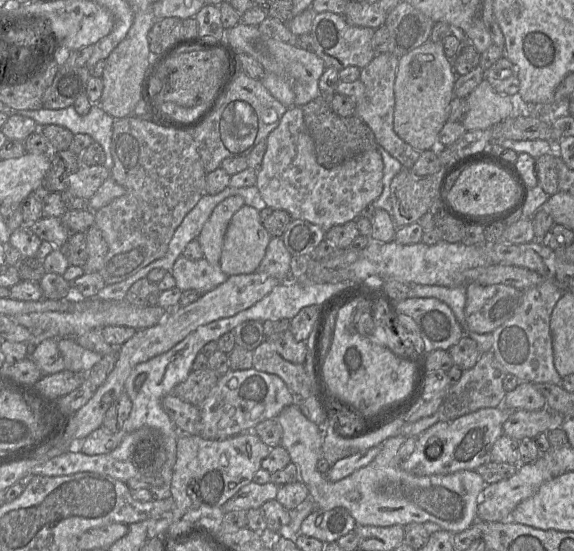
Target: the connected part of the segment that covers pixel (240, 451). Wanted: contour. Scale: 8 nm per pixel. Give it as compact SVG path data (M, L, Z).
M253 431L221 440L208 440L181 433L177 440L176 461L171 479L171 497L174 500L171 513L181 510L182 521L209 522L212 515L219 514L223 504L243 486L252 482L254 474L261 469L261 463L270 450Z

